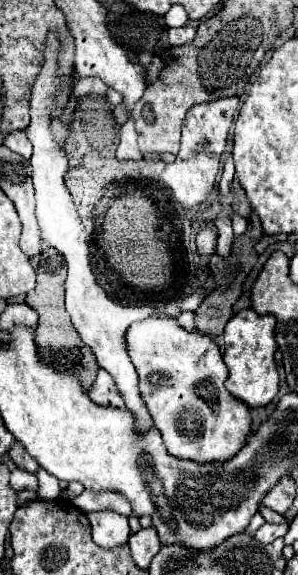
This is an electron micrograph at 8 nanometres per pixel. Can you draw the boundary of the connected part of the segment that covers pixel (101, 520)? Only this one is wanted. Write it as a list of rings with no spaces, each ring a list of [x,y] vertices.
[[[100,511],[100,513],[90,513],[88,519],[92,525],[94,543],[100,545],[102,549],[114,549],[114,547],[128,545],[130,525],[126,517],[112,513],[112,511]]]

